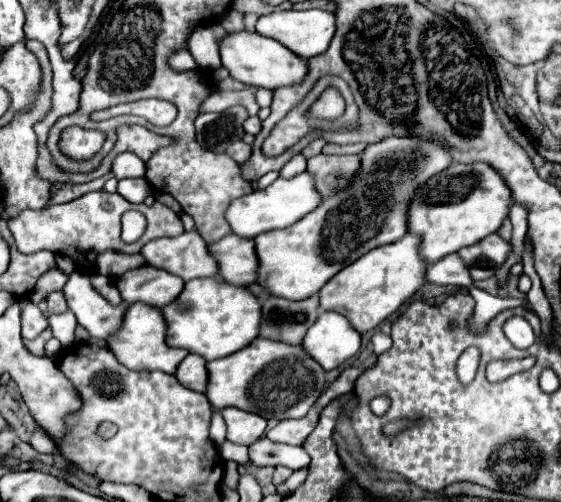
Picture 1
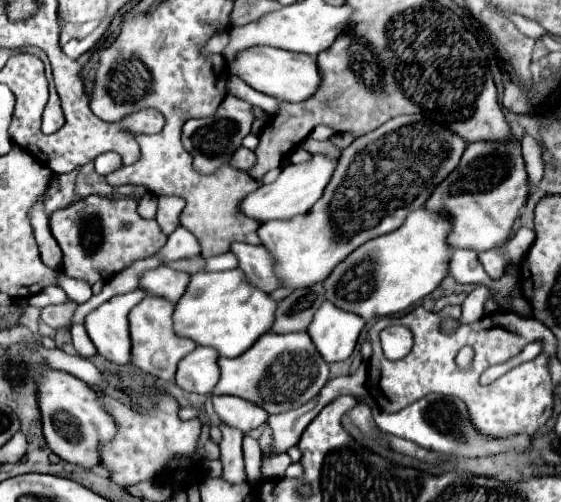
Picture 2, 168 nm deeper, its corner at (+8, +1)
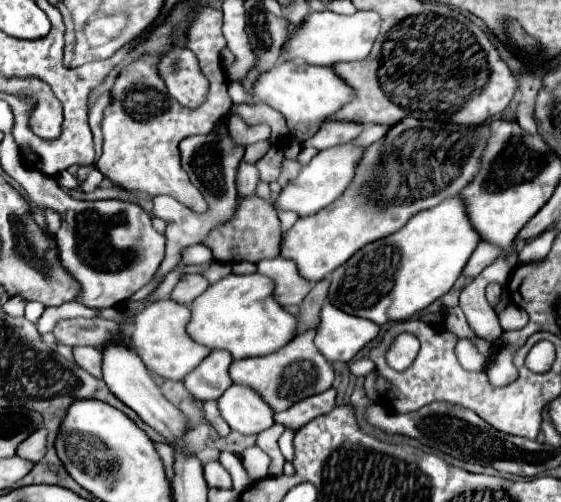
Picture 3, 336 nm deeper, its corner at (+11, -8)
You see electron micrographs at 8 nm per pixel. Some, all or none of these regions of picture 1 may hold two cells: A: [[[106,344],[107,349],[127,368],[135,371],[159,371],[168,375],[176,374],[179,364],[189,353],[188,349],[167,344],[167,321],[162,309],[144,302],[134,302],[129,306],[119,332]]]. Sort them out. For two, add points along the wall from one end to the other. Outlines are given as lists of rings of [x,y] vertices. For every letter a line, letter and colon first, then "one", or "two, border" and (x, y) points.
A: one

